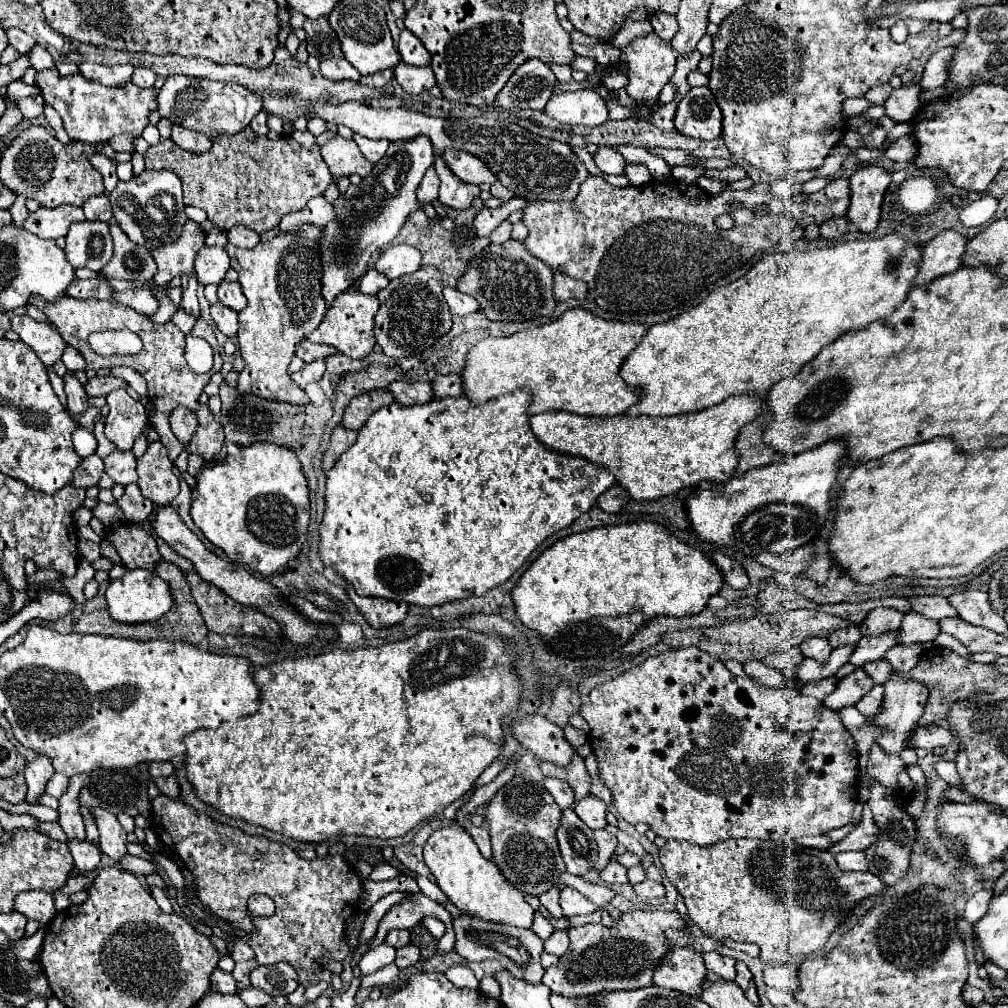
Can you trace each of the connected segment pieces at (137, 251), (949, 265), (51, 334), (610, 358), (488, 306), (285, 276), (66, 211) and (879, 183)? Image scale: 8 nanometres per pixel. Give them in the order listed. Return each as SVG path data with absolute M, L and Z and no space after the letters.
M111 223L109 231L111 231L115 251L113 251L113 259L103 267L101 273L125 281L151 279L153 271L157 271L151 253L145 247L129 241L129 237L121 231L121 227L117 227L117 223Z
M941 231L923 247L921 267L917 277L911 281L911 287L925 285L941 275L953 273L961 267L961 255L965 253L967 239L957 231Z
M11 315L11 329L21 337L25 345L29 345L35 355L43 361L43 365L51 367L55 361L61 359L65 341L61 339L59 331L53 329L51 325L39 323L31 319L29 315Z
M569 309L559 319L531 327L507 337L487 337L477 341L475 347L467 353L467 363L461 371L463 379L463 395L471 403L485 403L493 397L511 393L515 389L531 389L531 403L527 413L545 413L545 411L569 411L585 417L613 417L627 411L639 397L639 391L625 385L619 377L619 367L625 357L639 345L641 337L649 327L637 323L617 323L605 321L585 309Z
M523 241L489 245L477 259L473 259L457 289L473 295L491 321L529 321L535 317L549 317L557 305L553 295L553 271L543 261L537 261Z
M303 225L297 233L279 233L275 239L267 243L259 243L253 249L239 249L239 247L225 247L231 267L239 273L239 283L249 305L239 311L239 351L245 361L245 369L239 373L237 389L241 393L251 393L263 399L273 399L281 403L293 405L307 405L309 397L301 387L297 387L289 375L289 363L295 355L295 349L305 337L321 323L325 317L325 299L321 299L321 261L319 261L319 235L321 227L317 225Z
M61 205L57 209L37 209L25 221L25 229L35 233L41 239L59 239L65 237L69 225L75 221L85 221L85 213L81 207Z
M875 165L857 169L849 179L851 205L847 219L855 223L861 233L871 233L879 225L883 195L891 183L891 175Z

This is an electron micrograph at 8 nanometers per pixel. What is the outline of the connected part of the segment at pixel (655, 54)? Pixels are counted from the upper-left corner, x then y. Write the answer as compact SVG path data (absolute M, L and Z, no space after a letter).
M649 33L645 37L637 37L631 43L619 47L621 55L619 55L619 65L625 69L623 75L629 79L629 83L625 85L627 95L633 101L655 101L659 97L661 87L671 79L671 75L675 73L675 61L677 61L677 53L673 51L673 47L669 45L669 41L663 41L659 35Z

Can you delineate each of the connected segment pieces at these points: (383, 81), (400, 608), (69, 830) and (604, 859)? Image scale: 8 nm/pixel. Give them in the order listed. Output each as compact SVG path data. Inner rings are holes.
M385 69L385 71L377 71L373 75L367 75L367 77L361 77L361 85L369 85L369 87L383 87L387 85L389 81L393 79L393 71L391 69Z
M347 585L349 591L349 599L357 605L357 609L363 613L365 621L371 627L377 629L385 629L385 627L393 627L399 625L405 617L407 617L407 603L393 603L389 599L369 599L369 597L359 597L353 587Z
M89 775L71 777L67 793L59 799L59 825L69 841L85 841L85 825L79 813L79 791L87 783Z
M601 829L601 831L595 831L595 841L599 845L599 853L597 853L597 861L595 861L595 869L601 871L609 861L611 861L611 855L615 853L615 847L617 847L617 837L611 835L609 831Z

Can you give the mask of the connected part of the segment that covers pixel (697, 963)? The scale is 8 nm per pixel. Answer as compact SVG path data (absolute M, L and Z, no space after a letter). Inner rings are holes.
M675 947L655 969L653 983L697 997L699 983L705 981L705 973L707 969L703 963L703 955L687 947Z

